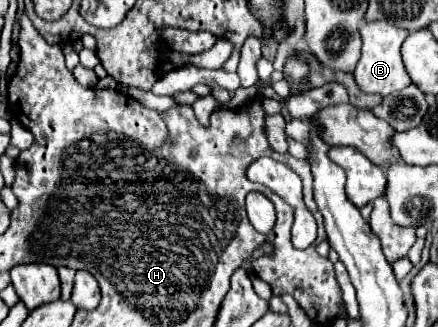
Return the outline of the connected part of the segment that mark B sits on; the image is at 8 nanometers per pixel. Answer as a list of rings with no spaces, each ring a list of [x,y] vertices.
[[[362,21],[360,37],[362,37],[362,57],[356,65],[354,77],[364,93],[378,93],[382,97],[388,97],[396,91],[402,91],[404,87],[408,87],[412,83],[410,75],[404,69],[402,57],[400,57],[400,47],[402,47],[404,39],[408,37],[406,29],[394,27],[386,21],[372,21],[372,23]]]

